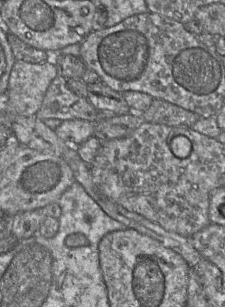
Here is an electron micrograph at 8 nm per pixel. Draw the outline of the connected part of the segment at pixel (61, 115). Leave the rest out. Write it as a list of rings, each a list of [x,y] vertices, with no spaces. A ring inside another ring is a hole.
[[[57,75],[50,84],[43,103],[36,114],[40,120],[59,119],[88,120],[97,122],[99,111],[87,97],[82,97],[73,92],[62,75]]]

